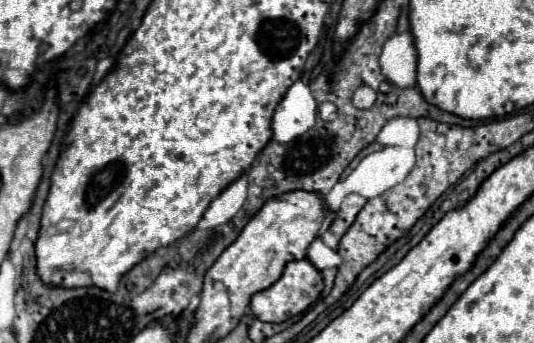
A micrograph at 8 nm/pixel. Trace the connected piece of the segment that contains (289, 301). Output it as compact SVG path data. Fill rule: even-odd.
M302 259L302 261L290 261L282 273L282 277L272 285L268 287L266 291L260 291L252 297L250 301L250 309L252 313L256 315L256 319L260 321L268 321L268 323L282 323L286 321L288 317L294 317L294 315L300 315L302 311L306 311L322 293L324 289L324 281L322 281L322 275L316 271L316 267L308 261L308 259Z

